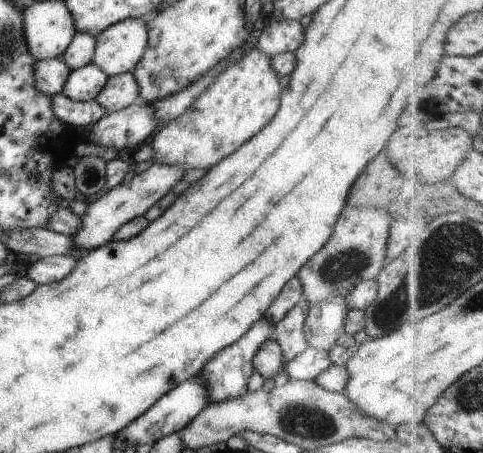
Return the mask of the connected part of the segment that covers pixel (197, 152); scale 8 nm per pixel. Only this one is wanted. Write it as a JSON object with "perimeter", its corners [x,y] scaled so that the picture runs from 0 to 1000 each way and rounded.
{"perimeter":[[[538,106],[509,113],[489,141],[447,168],[447,177],[402,221],[398,234],[352,265],[319,300],[317,353],[348,364],[377,362],[385,377],[439,371],[563,265],[563,252],[571,252],[580,230],[580,203],[584,190],[576,181],[576,159],[563,146],[563,124],[547,119]]]}

